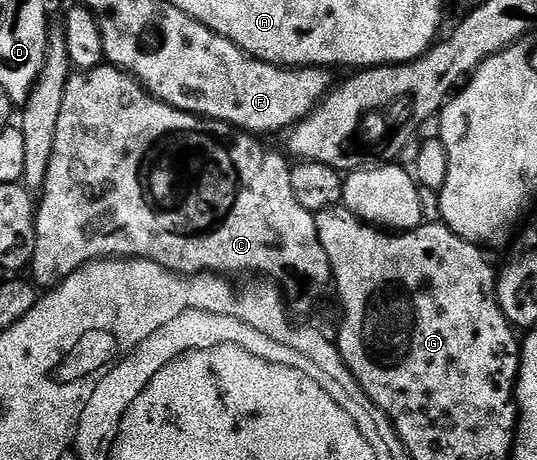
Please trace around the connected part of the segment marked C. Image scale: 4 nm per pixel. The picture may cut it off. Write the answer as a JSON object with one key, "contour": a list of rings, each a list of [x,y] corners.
{"contour":[[[105,62],[99,64],[96,68],[91,68],[85,72],[77,71],[75,74],[68,77],[66,82],[66,95],[62,97],[62,115],[58,117],[58,134],[54,134],[54,152],[50,154],[50,168],[46,170],[46,182],[42,189],[42,195],[39,197],[40,208],[35,209],[36,213],[36,249],[32,255],[30,265],[31,279],[35,281],[41,289],[51,290],[65,280],[70,274],[74,274],[79,268],[83,268],[85,264],[91,264],[94,260],[106,260],[109,258],[135,258],[137,260],[149,260],[158,266],[162,266],[171,272],[179,272],[180,275],[190,277],[197,274],[232,274],[228,272],[257,272],[257,277],[267,278],[271,283],[279,286],[282,289],[282,295],[291,311],[308,312],[320,299],[324,296],[324,291],[329,291],[332,284],[332,267],[326,258],[326,250],[322,250],[322,242],[318,238],[318,226],[313,213],[307,212],[302,206],[298,206],[298,198],[294,198],[294,189],[290,187],[290,174],[292,173],[292,164],[279,151],[271,152],[268,148],[263,148],[259,144],[255,135],[239,131],[232,127],[231,124],[223,124],[220,120],[206,120],[196,116],[192,112],[183,112],[174,106],[170,106],[166,102],[162,102],[158,98],[154,98],[149,92],[144,89],[137,80],[132,77],[129,72],[123,72],[121,68],[113,68],[111,64]]]}

